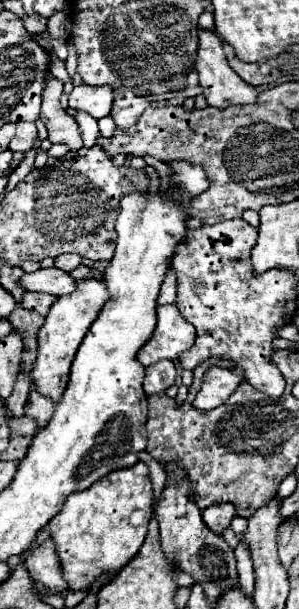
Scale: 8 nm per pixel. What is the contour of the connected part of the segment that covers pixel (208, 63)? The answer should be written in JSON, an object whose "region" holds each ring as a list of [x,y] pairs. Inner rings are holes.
{"region":[[[199,30],[199,52],[197,52],[197,72],[199,72],[199,84],[203,88],[203,96],[207,98],[207,104],[213,108],[229,108],[229,106],[243,106],[253,104],[257,100],[257,90],[251,84],[245,84],[233,68],[227,62],[227,56],[223,52],[223,40],[209,30]]]}

